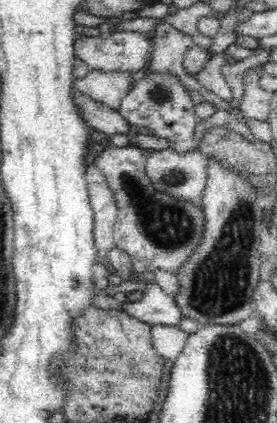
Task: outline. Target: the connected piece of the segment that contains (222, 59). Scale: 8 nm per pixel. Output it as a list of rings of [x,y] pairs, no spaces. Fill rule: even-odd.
[[[227,50],[216,53],[210,57],[206,66],[195,75],[199,85],[202,85],[207,91],[215,93],[223,101],[229,101],[233,95],[231,87],[225,82],[224,76],[221,74],[221,69],[228,64],[229,58],[232,58],[232,55]]]

